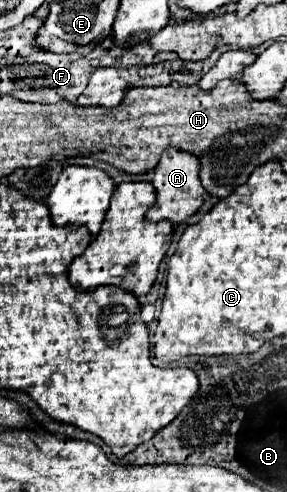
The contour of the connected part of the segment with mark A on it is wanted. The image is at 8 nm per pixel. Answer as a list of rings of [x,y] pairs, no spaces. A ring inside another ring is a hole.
[[[171,147],[165,149],[165,153],[161,155],[161,159],[155,167],[155,177],[153,177],[157,201],[147,211],[145,217],[153,223],[157,223],[161,219],[169,219],[171,223],[183,223],[189,215],[199,211],[199,207],[203,203],[203,193],[205,193],[205,189],[201,187],[201,181],[199,181],[199,169],[201,169],[201,161],[197,159],[197,155],[189,155],[181,149],[171,149]]]

